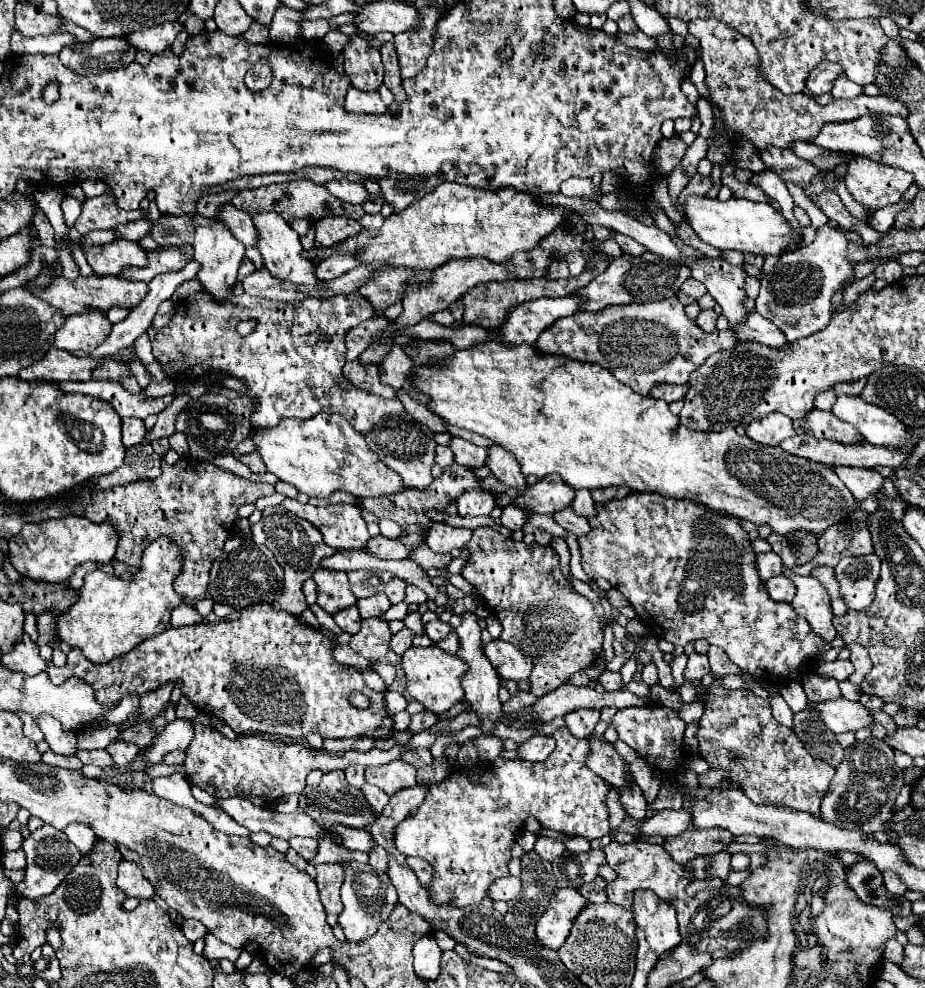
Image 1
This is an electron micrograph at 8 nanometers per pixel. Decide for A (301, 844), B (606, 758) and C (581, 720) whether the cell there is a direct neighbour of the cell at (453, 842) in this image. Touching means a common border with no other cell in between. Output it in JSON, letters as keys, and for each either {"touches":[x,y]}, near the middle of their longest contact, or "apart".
{"A":"apart","B":{"touches":[594,771]},"C":{"touches":[571,733]}}

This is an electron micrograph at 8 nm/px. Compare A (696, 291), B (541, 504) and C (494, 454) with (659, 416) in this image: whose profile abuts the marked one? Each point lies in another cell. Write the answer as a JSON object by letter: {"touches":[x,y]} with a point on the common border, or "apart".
{"A":"apart","B":{"touches":[560,478]},"C":{"touches":[513,455]}}

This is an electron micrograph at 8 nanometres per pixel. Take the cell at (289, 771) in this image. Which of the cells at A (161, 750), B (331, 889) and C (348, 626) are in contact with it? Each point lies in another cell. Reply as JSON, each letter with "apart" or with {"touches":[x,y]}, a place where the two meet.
{"A":{"touches":[193,735]},"B":"apart","C":"apart"}

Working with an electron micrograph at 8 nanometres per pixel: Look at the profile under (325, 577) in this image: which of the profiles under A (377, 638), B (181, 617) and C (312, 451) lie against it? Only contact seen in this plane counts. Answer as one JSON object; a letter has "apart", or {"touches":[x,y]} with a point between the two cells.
{"A":"apart","B":"apart","C":"apart"}

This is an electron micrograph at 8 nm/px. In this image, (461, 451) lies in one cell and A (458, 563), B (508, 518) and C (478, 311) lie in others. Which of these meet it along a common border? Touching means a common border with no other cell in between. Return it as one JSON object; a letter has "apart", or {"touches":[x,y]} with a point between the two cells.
{"A":"apart","B":"apart","C":"apart"}

